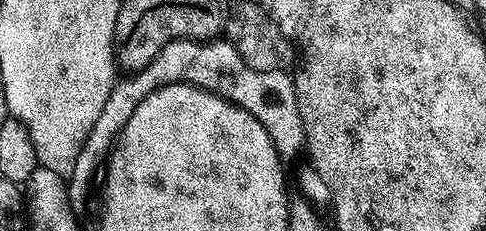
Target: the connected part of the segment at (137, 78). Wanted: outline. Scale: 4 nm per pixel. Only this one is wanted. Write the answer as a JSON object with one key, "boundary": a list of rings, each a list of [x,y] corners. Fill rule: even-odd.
{"boundary":[[[178,37],[176,41],[165,43],[165,47],[157,51],[150,63],[123,76],[116,80],[113,91],[109,91],[109,99],[105,99],[105,107],[101,107],[101,115],[97,115],[97,123],[93,123],[93,131],[89,131],[85,147],[81,147],[81,155],[77,155],[77,164],[73,166],[71,176],[66,178],[69,203],[77,211],[82,210],[82,205],[86,203],[95,172],[98,169],[100,172],[115,144],[115,138],[125,123],[129,123],[129,115],[133,115],[137,103],[163,85],[172,85],[177,81],[208,89],[210,93],[249,111],[249,115],[253,115],[253,119],[257,119],[261,127],[269,131],[269,139],[273,139],[280,157],[290,159],[304,152],[307,143],[305,123],[301,119],[301,107],[297,103],[292,74],[287,71],[257,71],[249,67],[249,63],[241,59],[237,47],[233,47],[226,39],[196,41],[190,37]]]}

